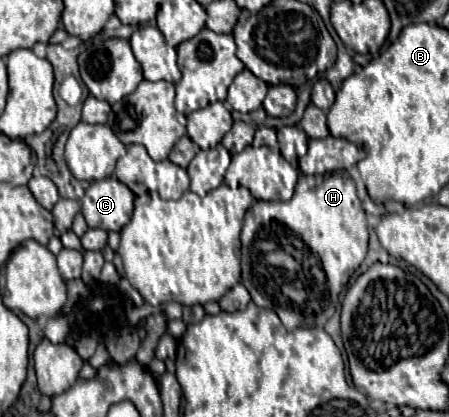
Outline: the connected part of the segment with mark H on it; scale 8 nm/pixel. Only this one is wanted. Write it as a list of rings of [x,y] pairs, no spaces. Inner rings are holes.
[[[341,170],[325,176],[301,176],[289,202],[255,200],[247,210],[241,232],[241,284],[249,290],[253,302],[273,310],[289,332],[299,326],[321,328],[335,314],[339,294],[349,276],[365,260],[367,242],[365,212],[349,174]],[[287,240],[291,240],[291,250],[299,250],[301,266],[311,270],[289,274],[267,264],[265,254],[277,248],[285,250]]]

